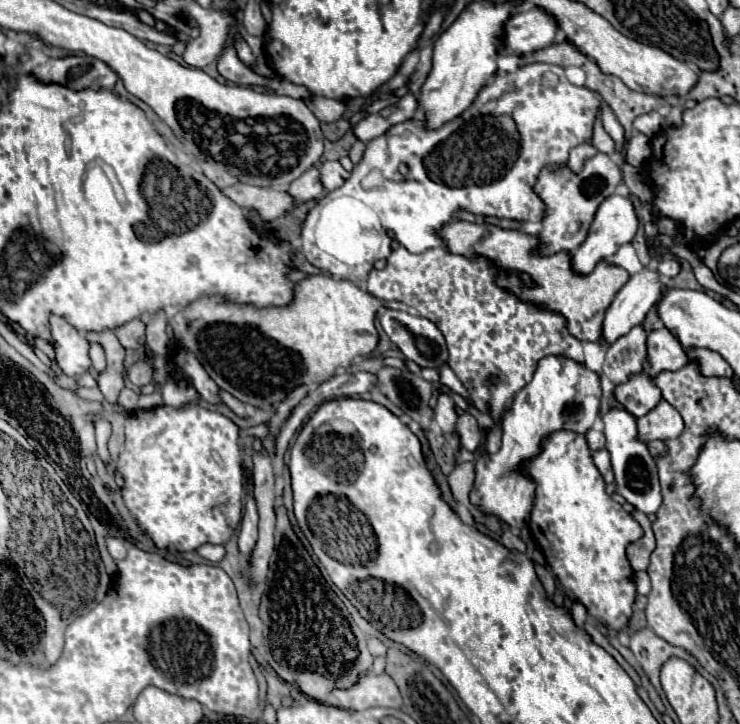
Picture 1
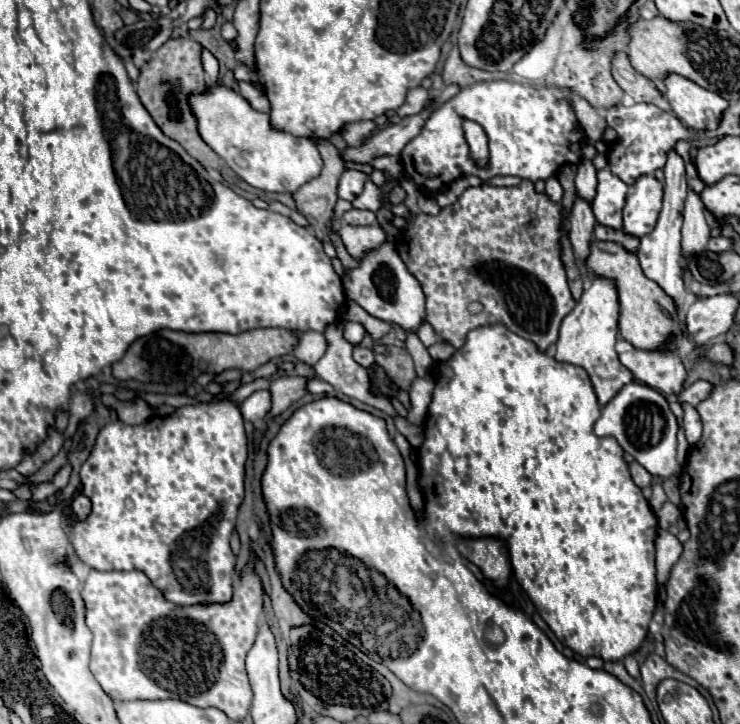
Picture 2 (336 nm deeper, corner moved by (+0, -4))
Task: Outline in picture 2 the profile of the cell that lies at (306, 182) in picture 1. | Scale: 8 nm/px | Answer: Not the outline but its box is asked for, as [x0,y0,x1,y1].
[342,100,434,162]

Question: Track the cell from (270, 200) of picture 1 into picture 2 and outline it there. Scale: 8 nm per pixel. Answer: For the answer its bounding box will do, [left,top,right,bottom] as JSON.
[294,140,346,234]

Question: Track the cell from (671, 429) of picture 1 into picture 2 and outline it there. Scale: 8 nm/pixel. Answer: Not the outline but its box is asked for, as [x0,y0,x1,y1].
[680,380,714,406]

